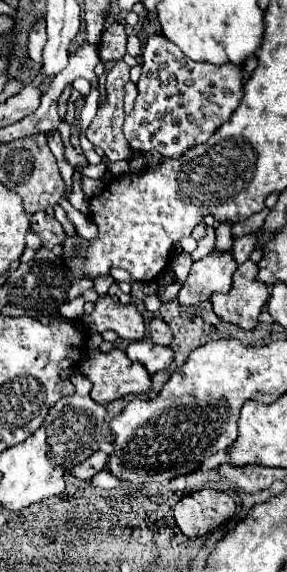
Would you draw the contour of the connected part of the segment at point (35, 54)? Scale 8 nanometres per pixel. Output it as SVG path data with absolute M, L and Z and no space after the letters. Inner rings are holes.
M36 18L32 29L28 36L28 51L30 58L38 63L42 64L42 50L46 43L46 23L42 18Z

